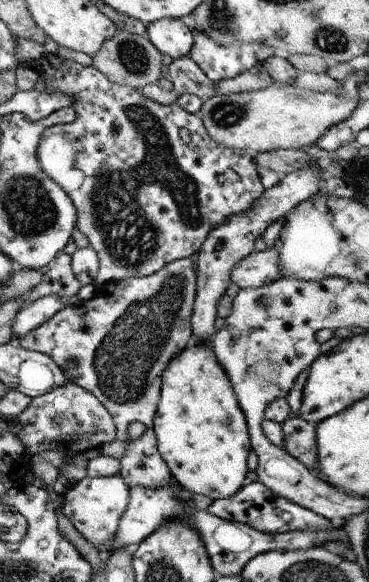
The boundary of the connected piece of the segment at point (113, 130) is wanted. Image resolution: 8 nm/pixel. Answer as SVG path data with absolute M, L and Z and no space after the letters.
M43 54L39 59L30 60L27 64L38 72L39 80L45 82L47 89L51 89L53 92L63 92L67 96L73 96L73 100L75 100L73 110L77 116L73 122L60 122L43 130L39 148L37 148L37 162L45 174L51 180L55 180L67 193L67 196L71 197L71 202L77 209L76 228L88 238L89 247L95 250L99 259L99 272L94 280L95 285L125 280L125 278L151 276L166 264L197 253L211 230L225 224L229 216L245 212L247 208L251 208L251 204L255 204L259 200L264 186L259 180L255 160L249 156L247 151L227 148L223 144L213 142L203 121L195 116L195 113L186 112L177 102L162 105L151 100L148 96L144 96L139 89L112 83L107 76L93 66L87 67L77 62L65 60L59 54Z

